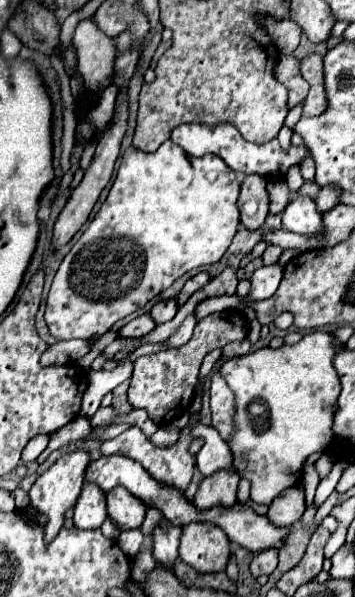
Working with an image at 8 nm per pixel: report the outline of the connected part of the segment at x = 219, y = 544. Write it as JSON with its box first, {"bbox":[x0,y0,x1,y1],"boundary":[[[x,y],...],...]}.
{"bbox":[180,522,230,572],"boundary":[[[192,522],[182,528],[180,558],[198,572],[224,572],[230,556],[230,540],[218,526]]]}

